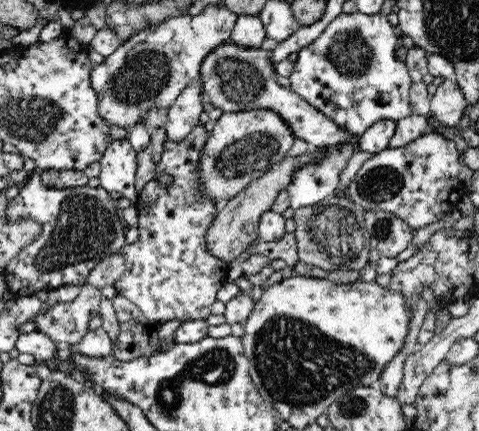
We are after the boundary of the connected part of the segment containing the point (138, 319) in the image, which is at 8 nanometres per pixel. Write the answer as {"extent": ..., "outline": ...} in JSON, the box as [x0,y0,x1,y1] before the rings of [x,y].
{"extent":[112,294,160,361],"outline":[[[119,294],[112,300],[120,326],[120,333],[113,347],[114,357],[118,361],[130,361],[139,356],[149,357],[160,352],[155,325],[143,320],[138,305]]]}

